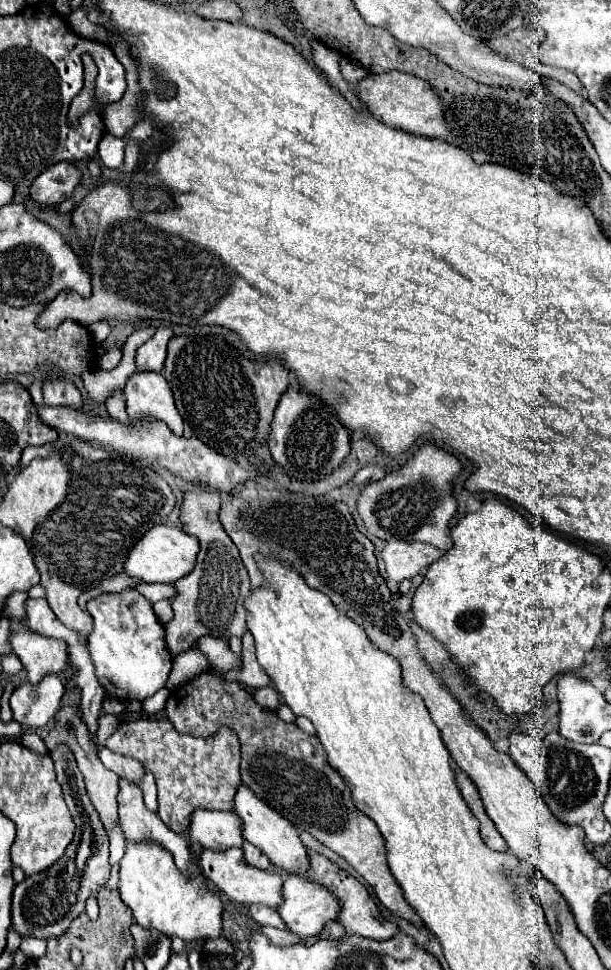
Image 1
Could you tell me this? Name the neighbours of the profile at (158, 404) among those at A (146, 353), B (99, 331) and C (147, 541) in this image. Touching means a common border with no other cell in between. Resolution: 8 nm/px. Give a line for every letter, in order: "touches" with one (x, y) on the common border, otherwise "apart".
A: touches (149, 371)
B: apart
C: apart

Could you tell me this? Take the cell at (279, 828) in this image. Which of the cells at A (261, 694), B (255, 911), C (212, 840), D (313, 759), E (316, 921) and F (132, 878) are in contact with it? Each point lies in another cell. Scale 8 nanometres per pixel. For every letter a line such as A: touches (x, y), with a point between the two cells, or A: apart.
A: apart
B: apart
C: touches (240, 825)
D: touches (270, 806)
E: touches (292, 873)
F: apart

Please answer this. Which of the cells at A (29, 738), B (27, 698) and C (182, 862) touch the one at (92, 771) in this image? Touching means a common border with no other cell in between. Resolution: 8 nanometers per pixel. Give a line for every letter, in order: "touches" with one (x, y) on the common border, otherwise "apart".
A: touches (46, 745)
B: touches (60, 703)
C: touches (117, 801)

